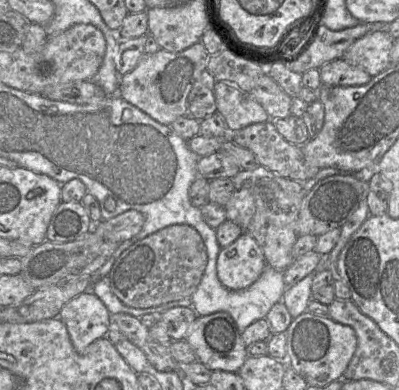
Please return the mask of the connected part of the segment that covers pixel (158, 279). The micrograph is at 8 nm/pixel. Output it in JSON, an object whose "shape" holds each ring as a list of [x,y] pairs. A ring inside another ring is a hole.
{"shape":[[[174,224],[130,246],[114,262],[109,275],[113,294],[130,308],[145,309],[189,298],[196,291],[207,266],[207,250],[200,233],[188,224]]]}

